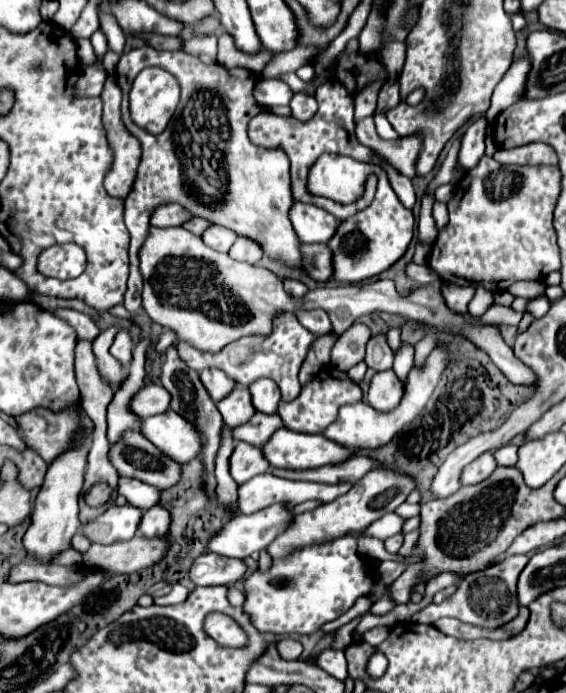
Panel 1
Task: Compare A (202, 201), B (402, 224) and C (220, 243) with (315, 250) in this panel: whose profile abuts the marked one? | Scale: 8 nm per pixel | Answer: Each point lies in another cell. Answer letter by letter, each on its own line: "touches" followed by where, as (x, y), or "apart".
A: touches (302, 255)
B: touches (331, 259)
C: apart

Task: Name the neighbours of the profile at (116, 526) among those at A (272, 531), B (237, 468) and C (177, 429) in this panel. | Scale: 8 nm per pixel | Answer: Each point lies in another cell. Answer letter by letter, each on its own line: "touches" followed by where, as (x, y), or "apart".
A: apart
B: apart
C: apart

